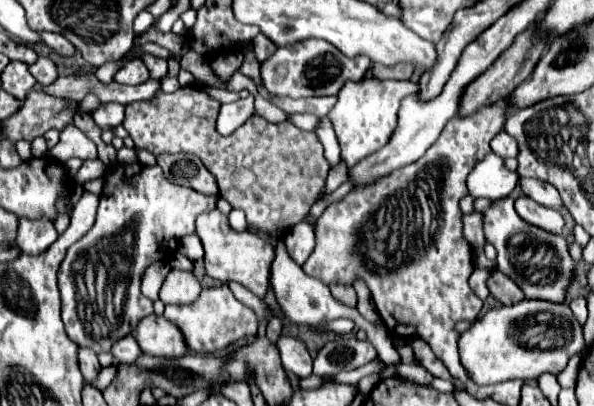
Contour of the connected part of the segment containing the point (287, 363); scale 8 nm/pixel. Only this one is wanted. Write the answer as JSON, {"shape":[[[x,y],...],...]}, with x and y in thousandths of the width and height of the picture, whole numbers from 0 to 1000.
{"shape":[[[471,830],[465,850],[471,860],[475,899],[481,914],[495,919],[505,933],[519,929],[525,919],[525,879],[512,845],[505,845],[495,830]]]}

